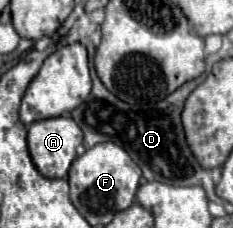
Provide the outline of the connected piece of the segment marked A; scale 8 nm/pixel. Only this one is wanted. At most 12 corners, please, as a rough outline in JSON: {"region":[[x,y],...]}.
{"region":[[70,116],[28,128],[30,158],[66,178],[82,130]]}

